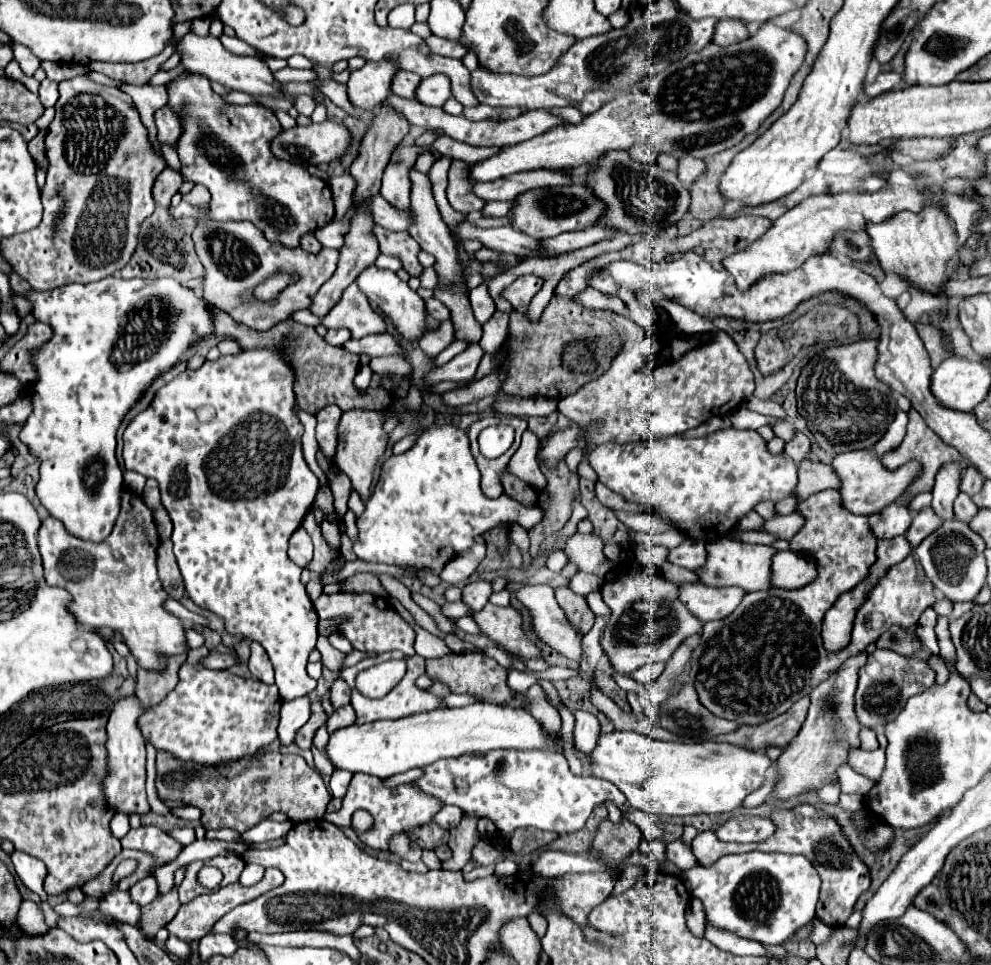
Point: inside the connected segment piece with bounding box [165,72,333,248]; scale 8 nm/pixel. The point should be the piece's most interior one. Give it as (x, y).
(225, 147)

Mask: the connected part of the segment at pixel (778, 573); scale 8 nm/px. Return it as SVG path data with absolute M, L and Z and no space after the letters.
M793 550L777 552L773 556L771 584L775 588L795 590L795 588L801 588L801 586L813 582L815 578L817 578L817 568L809 556L797 554Z

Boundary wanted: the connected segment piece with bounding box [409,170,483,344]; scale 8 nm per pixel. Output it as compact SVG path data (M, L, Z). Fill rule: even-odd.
M411 170L411 182L413 182L413 188L411 188L411 192L413 192L411 212L413 212L413 220L415 222L409 228L409 234L417 240L421 250L425 250L425 252L435 256L433 268L435 268L437 278L439 278L439 284L433 290L435 298L441 300L451 312L451 322L455 326L455 340L463 340L467 344L479 342L483 326L477 324L477 320L473 320L473 310L471 310L469 296L467 296L467 290L465 290L465 284L463 284L463 268L461 268L461 260L459 260L459 252L457 252L457 240L453 238L453 234L449 232L447 224L443 222L443 218L441 218L441 214L437 210L437 204L433 200L431 186L429 186L431 182L429 182L427 174Z

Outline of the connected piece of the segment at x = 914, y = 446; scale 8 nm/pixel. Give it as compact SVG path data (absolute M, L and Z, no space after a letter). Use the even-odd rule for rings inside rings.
M911 408L909 410L909 424L907 424L907 434L905 434L905 438L903 438L903 442L895 448L895 450L891 450L891 452L887 452L887 454L883 454L883 458L881 458L881 462L883 462L883 466L887 466L889 470L893 470L893 468L899 468L901 464L905 464L905 462L909 462L909 460L913 460L913 458L917 458L921 464L923 464L923 474L921 474L921 478L919 480L915 480L911 486L909 486L909 490L899 498L899 502L903 502L903 504L907 504L909 500L911 500L911 496L915 496L917 492L925 492L925 490L931 490L933 488L933 482L935 482L935 474L937 474L937 470L939 470L939 466L941 464L945 464L945 462L953 462L953 460L961 460L961 454L955 450L955 448L949 448L949 444L945 444L927 424L925 424L925 420L921 420L921 416Z

